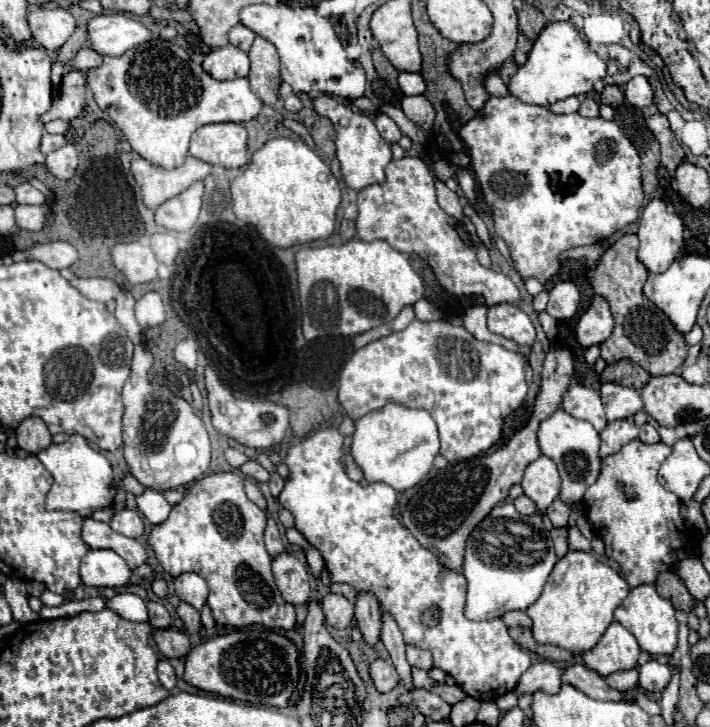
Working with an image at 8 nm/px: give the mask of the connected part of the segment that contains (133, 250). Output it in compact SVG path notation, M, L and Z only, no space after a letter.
M140 241L116 245L112 249L112 261L130 283L148 283L158 277L160 263L154 251Z

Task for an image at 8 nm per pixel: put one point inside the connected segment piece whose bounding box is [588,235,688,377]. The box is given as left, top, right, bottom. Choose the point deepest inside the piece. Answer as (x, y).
(642, 333)

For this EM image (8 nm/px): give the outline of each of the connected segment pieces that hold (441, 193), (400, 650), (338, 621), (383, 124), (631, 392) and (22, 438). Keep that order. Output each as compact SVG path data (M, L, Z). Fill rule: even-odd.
M434 175L434 181L436 181L438 205L440 205L448 215L452 215L452 217L456 217L456 219L460 221L460 219L464 217L464 213L462 213L462 205L460 205L458 195L456 195L454 191L450 191L450 189L446 187L446 183L444 183L444 181L440 181L436 175Z
M382 611L382 633L380 633L380 639L382 643L386 645L390 657L392 657L392 663L396 667L396 671L400 673L402 677L402 685L406 689L412 689L412 679L410 679L410 665L404 657L404 639L402 639L402 633L396 625L396 621L392 619L392 615L388 611Z
M328 593L322 599L322 609L326 615L326 625L330 625L334 629L350 627L352 617L354 617L354 605L344 595Z
M376 113L374 115L374 123L378 127L378 133L388 141L388 143L396 143L400 137L402 137L402 131L400 127L384 113Z
M604 383L600 387L600 395L602 395L604 407L606 407L606 419L608 421L634 417L644 407L640 393L632 387L622 387L616 383Z
M26 417L16 429L16 437L18 447L32 453L38 453L52 445L52 435L40 417Z

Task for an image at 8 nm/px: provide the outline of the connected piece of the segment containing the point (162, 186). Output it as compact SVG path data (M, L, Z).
M134 157L132 173L138 185L142 187L144 205L156 209L164 201L186 191L192 183L206 179L212 173L212 165L196 157L186 157L186 161L180 167L160 169L158 165L152 165L148 159Z

